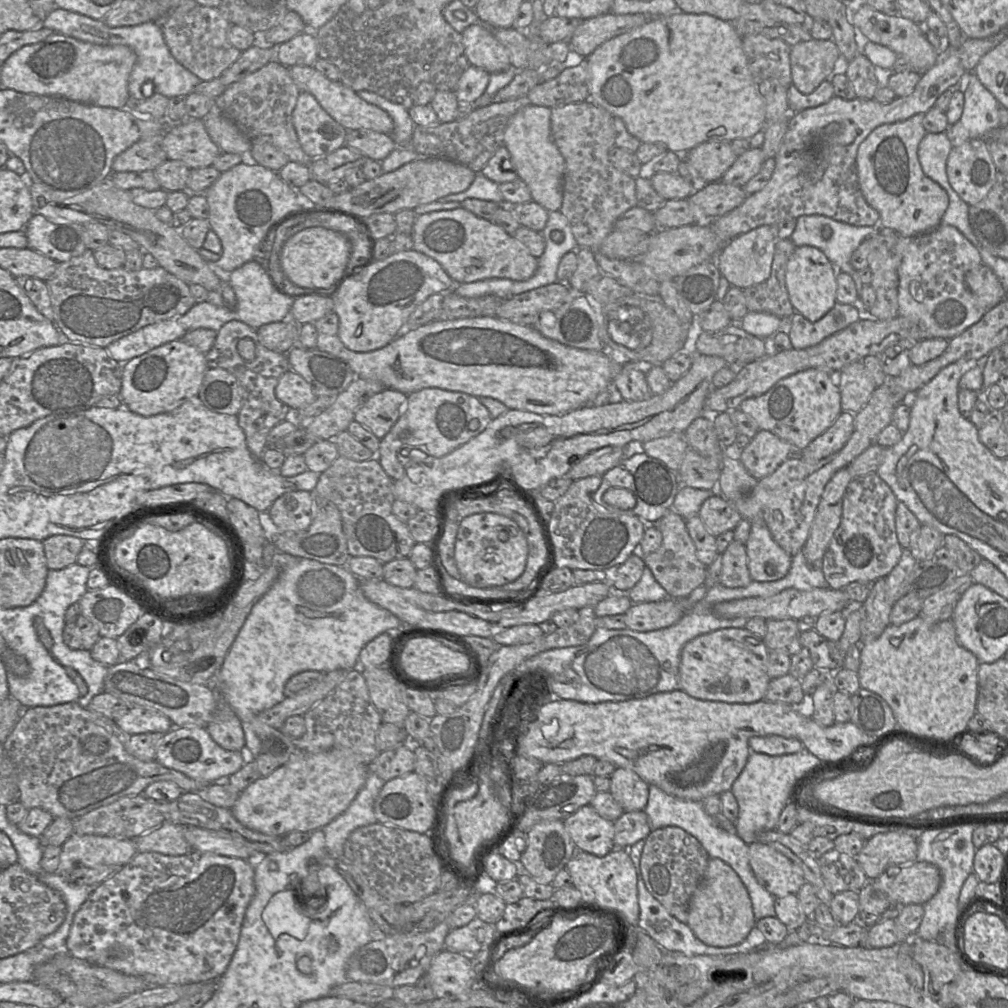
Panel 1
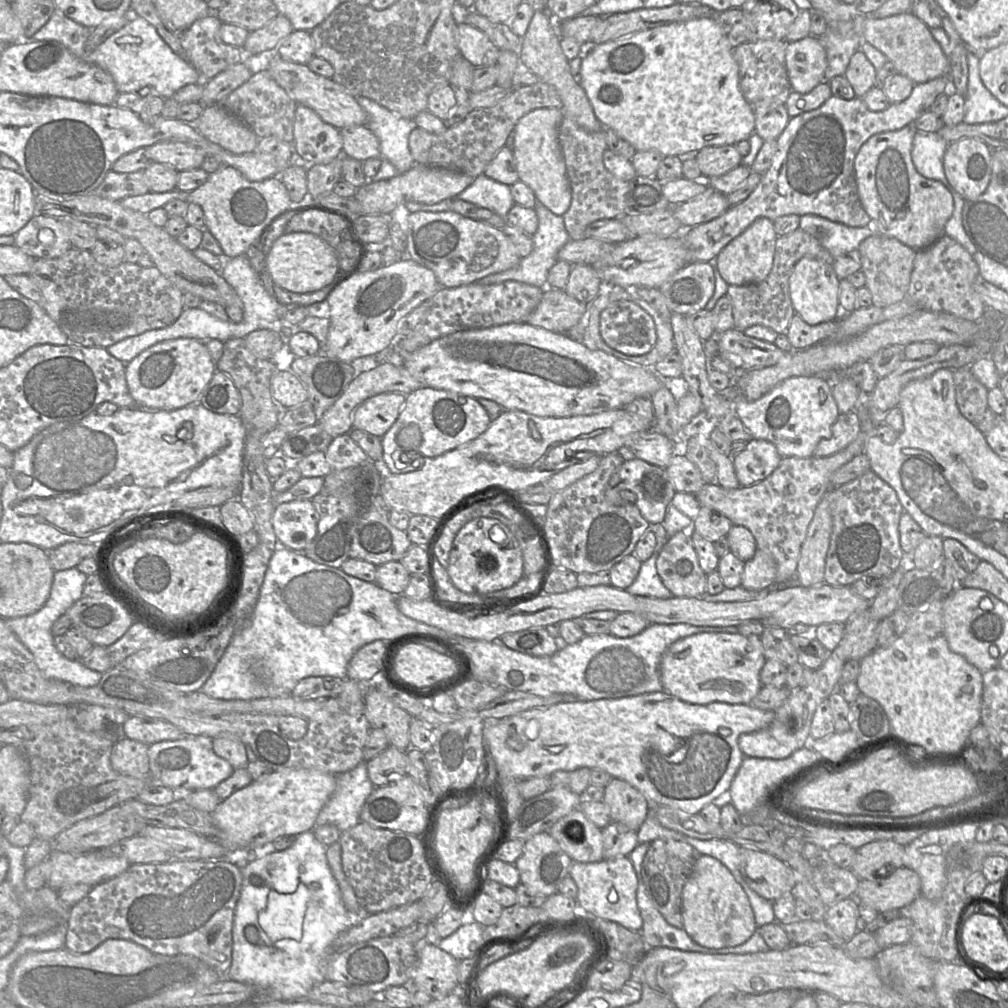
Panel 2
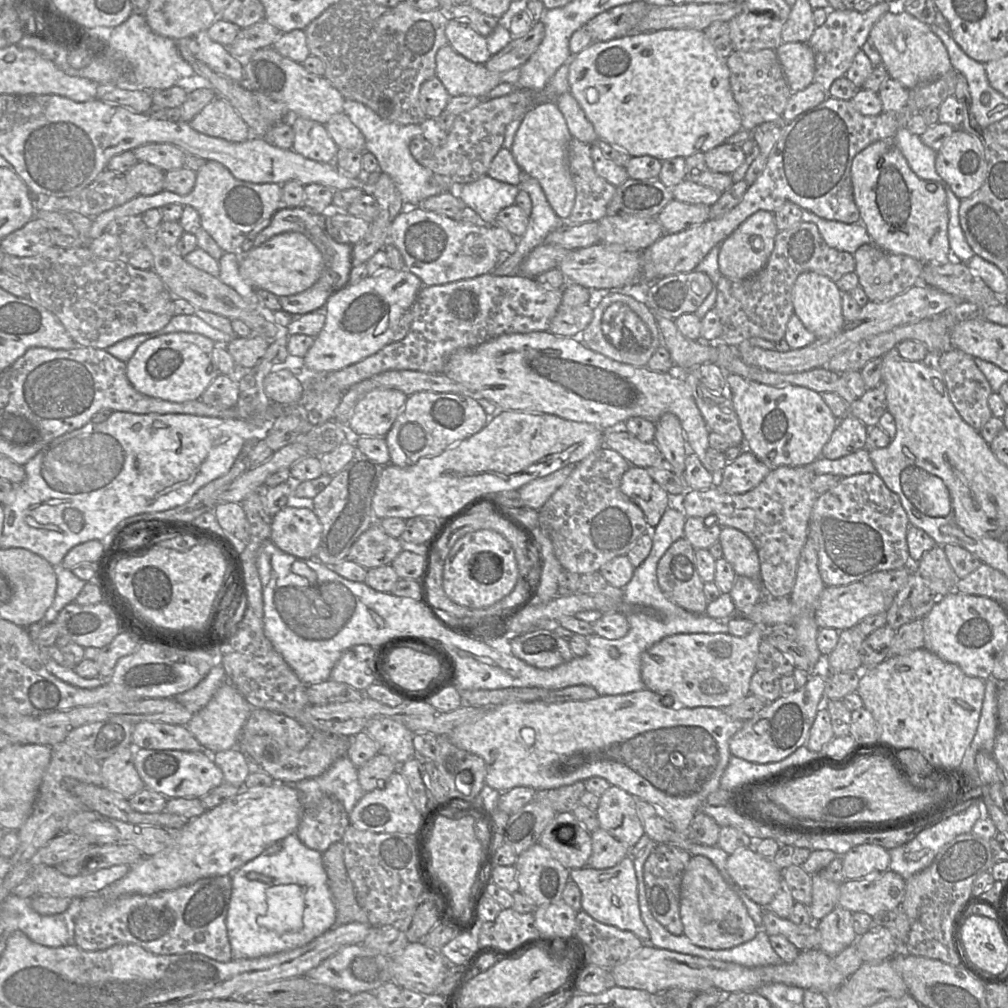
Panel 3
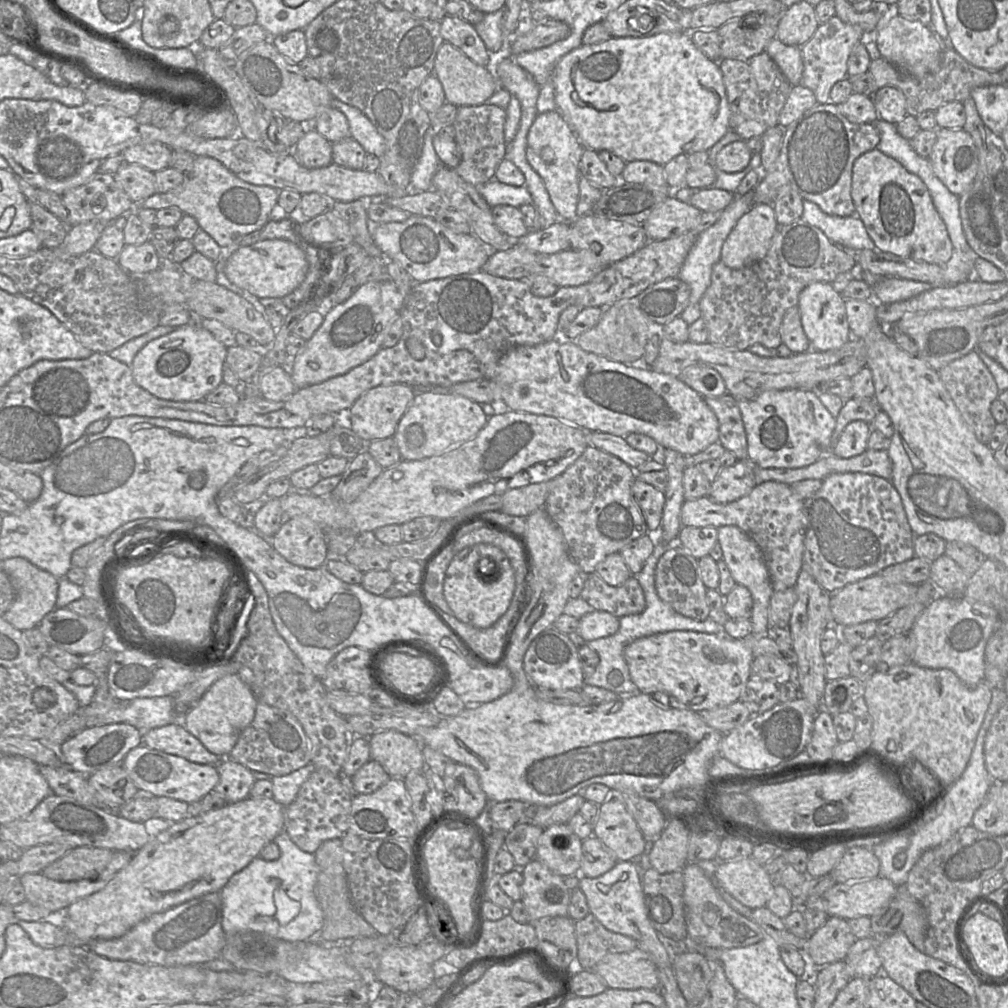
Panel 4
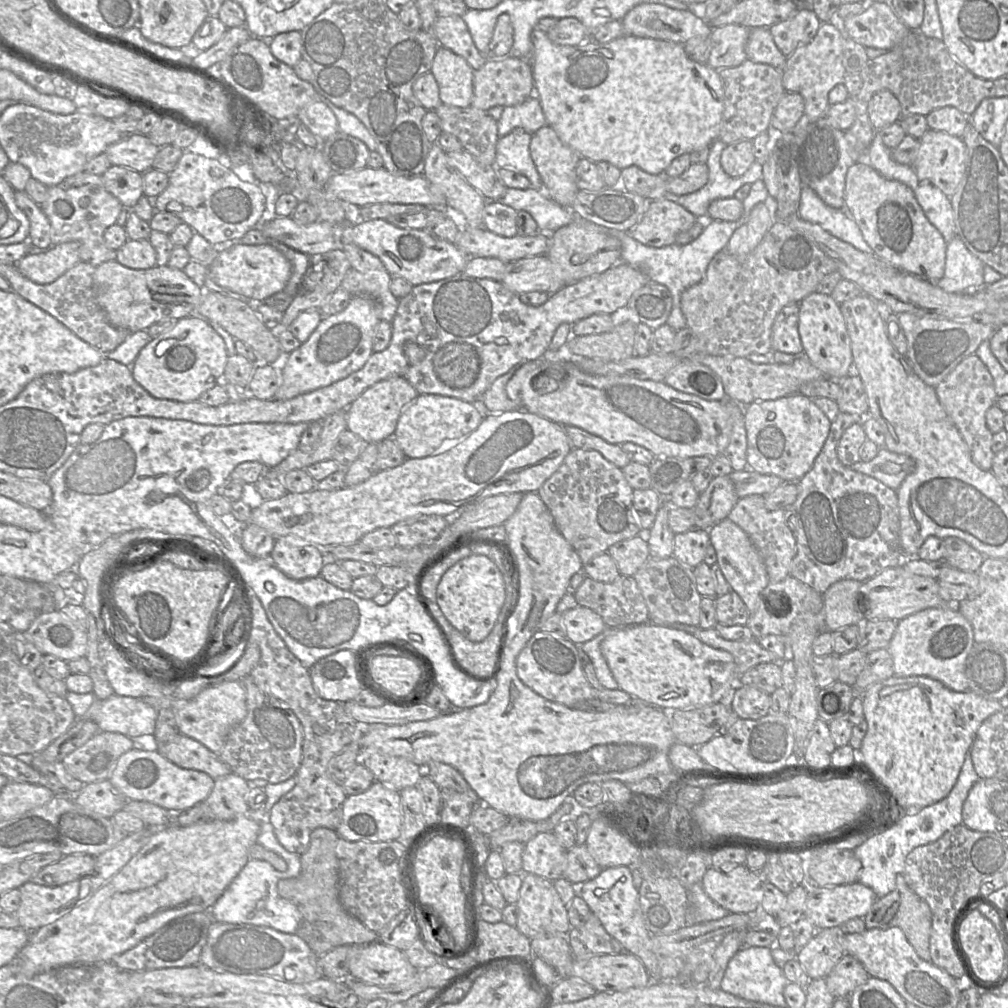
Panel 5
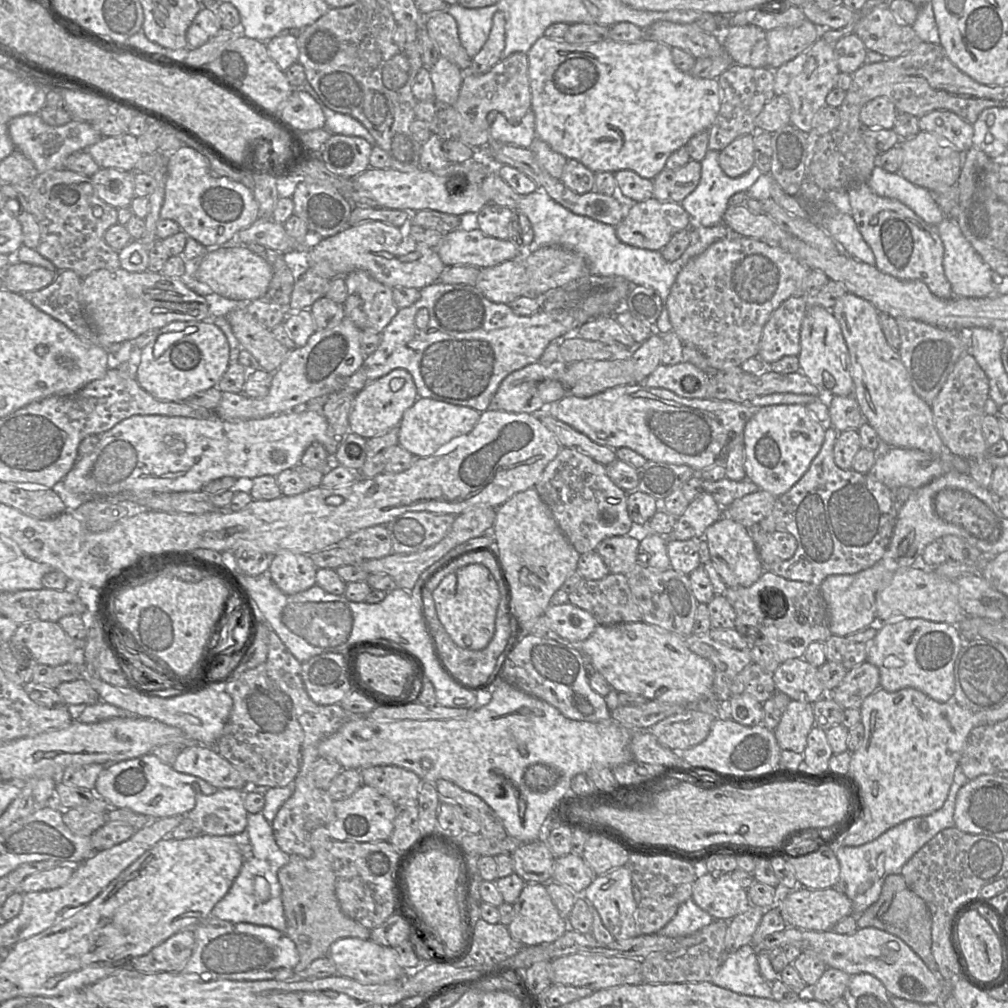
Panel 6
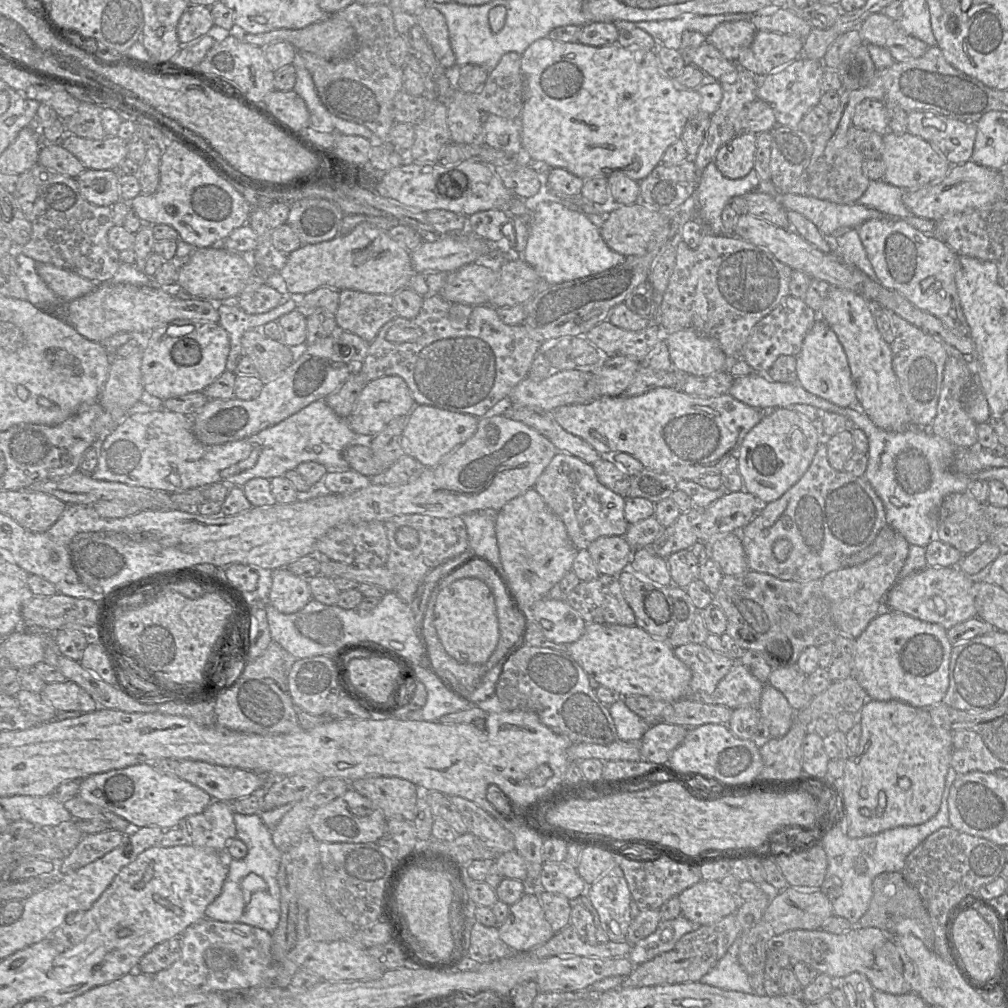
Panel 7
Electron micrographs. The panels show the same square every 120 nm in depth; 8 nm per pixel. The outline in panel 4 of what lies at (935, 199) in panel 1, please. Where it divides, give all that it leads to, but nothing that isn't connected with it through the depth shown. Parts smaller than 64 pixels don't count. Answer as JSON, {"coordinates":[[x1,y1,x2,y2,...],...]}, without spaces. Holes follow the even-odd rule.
{"coordinates":[[878,148,855,160,851,196,854,215,864,223,877,250,941,266,956,257,946,225,924,182]]}

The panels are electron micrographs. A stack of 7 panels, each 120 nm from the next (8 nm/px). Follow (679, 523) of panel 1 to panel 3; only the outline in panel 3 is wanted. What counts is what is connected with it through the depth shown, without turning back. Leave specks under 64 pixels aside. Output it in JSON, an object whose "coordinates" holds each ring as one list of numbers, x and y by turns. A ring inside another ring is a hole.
{"coordinates":[[686,538,675,541,661,557,657,578,668,600,694,614,706,612,705,582,698,573,695,549]]}

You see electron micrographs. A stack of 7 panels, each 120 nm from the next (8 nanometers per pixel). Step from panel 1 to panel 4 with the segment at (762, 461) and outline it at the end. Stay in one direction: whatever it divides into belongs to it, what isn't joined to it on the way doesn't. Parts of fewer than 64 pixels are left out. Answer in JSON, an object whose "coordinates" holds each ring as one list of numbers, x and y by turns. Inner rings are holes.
{"coordinates":[[743,459,722,468,712,482,709,497,717,503,725,504,749,494,756,486,755,466,750,459]]}

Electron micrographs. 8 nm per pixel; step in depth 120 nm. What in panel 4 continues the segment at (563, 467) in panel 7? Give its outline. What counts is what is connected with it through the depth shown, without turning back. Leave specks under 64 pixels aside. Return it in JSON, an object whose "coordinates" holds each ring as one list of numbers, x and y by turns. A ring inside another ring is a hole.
{"coordinates":[[591,445,571,466,552,480,552,490,543,508,560,528,567,552,570,558,579,565,581,571,588,574,595,572,597,564,608,555,619,552,628,543,647,533,645,517,632,494,634,481,635,470,633,468,619,458]]}

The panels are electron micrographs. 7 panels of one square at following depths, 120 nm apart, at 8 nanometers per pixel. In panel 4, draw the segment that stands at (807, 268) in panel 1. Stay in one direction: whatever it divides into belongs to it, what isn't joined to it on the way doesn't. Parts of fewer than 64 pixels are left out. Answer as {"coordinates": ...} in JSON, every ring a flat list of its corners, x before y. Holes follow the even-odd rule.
{"coordinates":[[812,282,801,291,797,306,803,329,810,341,810,350,838,349,851,339,845,303,846,300,834,290,831,283]]}

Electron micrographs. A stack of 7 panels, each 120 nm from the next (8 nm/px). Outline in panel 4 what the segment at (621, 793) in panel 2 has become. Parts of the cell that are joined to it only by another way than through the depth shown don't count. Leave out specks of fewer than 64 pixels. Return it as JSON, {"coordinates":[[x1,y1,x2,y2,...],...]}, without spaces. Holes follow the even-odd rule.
{"coordinates":[[611,795,600,804,593,835,617,861,630,861,644,852,646,838,637,822,627,811,623,801]]}

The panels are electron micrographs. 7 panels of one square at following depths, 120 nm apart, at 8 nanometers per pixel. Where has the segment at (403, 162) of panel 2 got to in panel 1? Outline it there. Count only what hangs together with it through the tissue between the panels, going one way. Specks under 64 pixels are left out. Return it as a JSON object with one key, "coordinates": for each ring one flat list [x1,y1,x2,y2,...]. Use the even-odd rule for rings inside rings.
{"coordinates":[[366,90,357,92,366,102,385,110,393,119,394,129,390,134,397,146,410,146,412,133,415,127,408,110,400,104]]}

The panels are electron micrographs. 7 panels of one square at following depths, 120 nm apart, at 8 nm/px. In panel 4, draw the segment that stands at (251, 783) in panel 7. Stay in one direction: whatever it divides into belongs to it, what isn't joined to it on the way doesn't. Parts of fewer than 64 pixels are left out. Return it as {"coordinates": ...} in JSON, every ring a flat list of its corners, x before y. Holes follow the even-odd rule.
{"coordinates":[[181,721,153,728,142,734,143,745,183,757,191,762,218,765,221,760,220,756,210,752,198,738,192,735]]}

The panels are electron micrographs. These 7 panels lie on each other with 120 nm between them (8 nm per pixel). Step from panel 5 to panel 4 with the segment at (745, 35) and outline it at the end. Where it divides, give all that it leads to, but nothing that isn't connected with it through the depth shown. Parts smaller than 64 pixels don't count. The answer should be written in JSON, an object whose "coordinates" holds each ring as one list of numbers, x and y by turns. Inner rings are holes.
{"coordinates":[[759,14,758,24,745,26,743,19,730,20,717,29,720,37,721,59,747,60,762,53,776,37,781,16]]}

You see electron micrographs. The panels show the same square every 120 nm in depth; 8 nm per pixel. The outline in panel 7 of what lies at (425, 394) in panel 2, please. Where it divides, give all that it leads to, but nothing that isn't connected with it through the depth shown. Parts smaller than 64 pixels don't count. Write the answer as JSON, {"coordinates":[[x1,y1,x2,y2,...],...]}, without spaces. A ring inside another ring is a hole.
{"coordinates":[[419,404,407,416,400,445,406,455,417,459,425,467,434,467,468,440,477,430,477,426,478,418,473,415]]}

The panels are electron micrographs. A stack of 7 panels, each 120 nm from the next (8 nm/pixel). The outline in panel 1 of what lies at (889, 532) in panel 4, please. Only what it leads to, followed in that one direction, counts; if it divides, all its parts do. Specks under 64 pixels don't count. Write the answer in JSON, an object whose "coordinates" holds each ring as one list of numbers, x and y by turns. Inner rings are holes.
{"coordinates":[[876,474,853,478,844,498,842,518,822,562,822,571,829,588,843,589,851,582,874,582,885,577,898,563,903,548,895,529,898,500,890,487]]}

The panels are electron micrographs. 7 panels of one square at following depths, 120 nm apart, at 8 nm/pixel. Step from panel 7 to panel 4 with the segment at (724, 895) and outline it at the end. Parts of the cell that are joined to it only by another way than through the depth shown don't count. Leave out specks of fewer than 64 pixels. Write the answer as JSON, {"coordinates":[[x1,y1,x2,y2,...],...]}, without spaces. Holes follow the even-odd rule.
{"coordinates":[[752,857,719,862,716,879,730,895,752,910,767,905,775,885]]}

